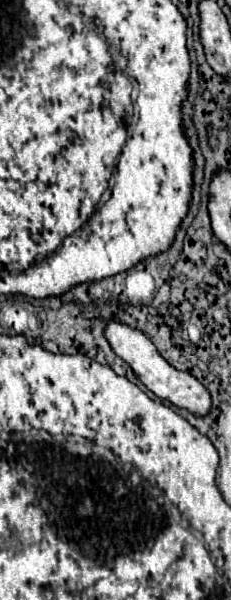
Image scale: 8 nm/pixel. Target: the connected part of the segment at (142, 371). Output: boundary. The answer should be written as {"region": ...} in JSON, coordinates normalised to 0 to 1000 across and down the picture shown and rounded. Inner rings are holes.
{"region":[[[481,533],[463,550],[455,550],[455,560],[481,573],[481,580],[498,583],[506,593],[524,593],[567,613],[576,620],[602,627],[602,633],[697,667],[732,667],[749,670],[766,680],[801,680],[835,690],[861,690],[861,693],[887,693],[913,680],[913,663],[905,663],[905,653],[887,650],[879,640],[853,637],[853,630],[835,630],[818,620],[784,620],[784,617],[758,617],[740,607],[714,603],[714,597],[680,587],[680,580],[654,573],[654,567],[602,553],[602,550],[576,550],[506,533]]]}

